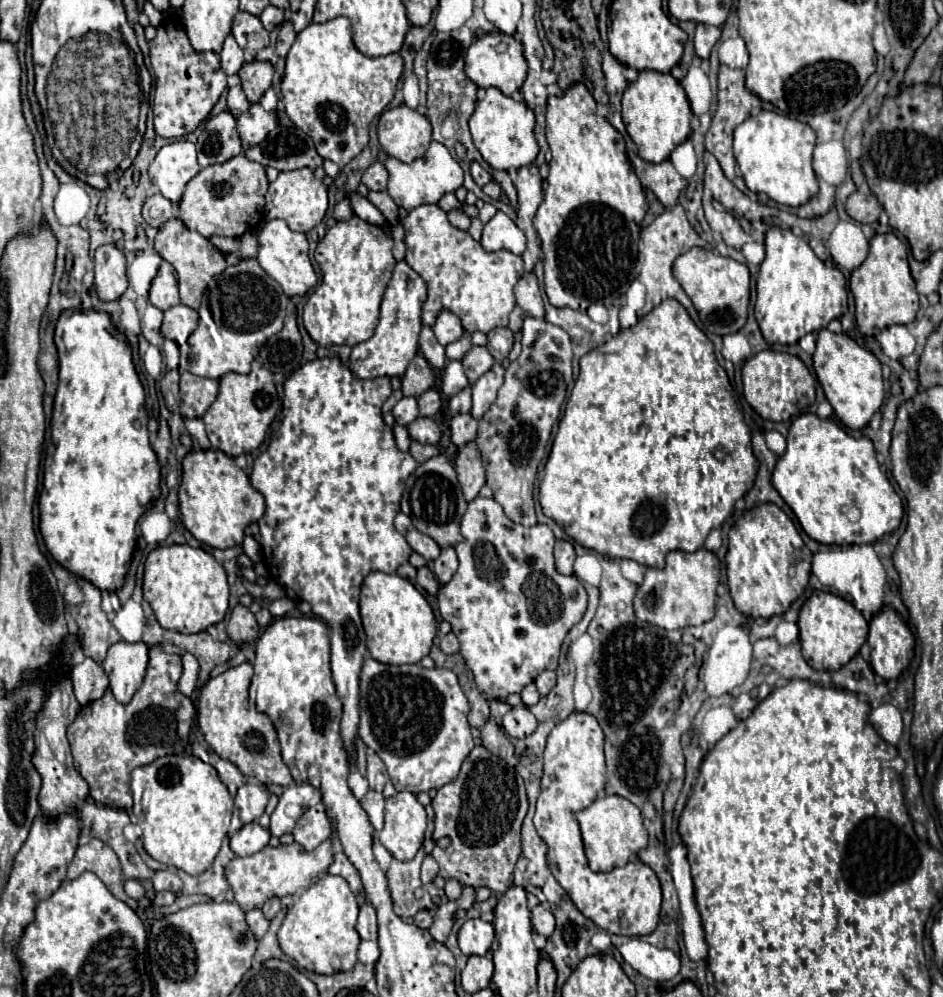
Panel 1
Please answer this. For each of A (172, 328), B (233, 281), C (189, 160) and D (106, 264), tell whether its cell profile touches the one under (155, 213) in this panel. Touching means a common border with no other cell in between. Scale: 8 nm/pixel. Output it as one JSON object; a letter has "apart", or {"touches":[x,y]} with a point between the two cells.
{"A":"apart","B":"apart","C":{"touches":[164,197]},"D":"apart"}

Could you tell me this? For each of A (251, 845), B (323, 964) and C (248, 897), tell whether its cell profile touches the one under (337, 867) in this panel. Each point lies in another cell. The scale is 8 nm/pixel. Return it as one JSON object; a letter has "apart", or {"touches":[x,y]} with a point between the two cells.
{"A":"apart","B":{"touches":[345,881]},"C":{"touches":[333,859]}}

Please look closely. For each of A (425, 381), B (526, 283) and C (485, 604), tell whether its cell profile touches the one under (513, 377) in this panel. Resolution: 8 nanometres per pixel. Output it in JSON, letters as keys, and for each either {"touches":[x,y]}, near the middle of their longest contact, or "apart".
{"A":"apart","B":{"touches":[534,317]},"C":{"touches":[509,518]}}

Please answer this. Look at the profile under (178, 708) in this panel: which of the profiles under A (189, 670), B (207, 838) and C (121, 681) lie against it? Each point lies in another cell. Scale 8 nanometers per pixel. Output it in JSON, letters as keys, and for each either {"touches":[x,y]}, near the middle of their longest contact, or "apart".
{"A":{"touches":[180,677]},"B":{"touches":[138,767]},"C":{"touches":[139,686]}}

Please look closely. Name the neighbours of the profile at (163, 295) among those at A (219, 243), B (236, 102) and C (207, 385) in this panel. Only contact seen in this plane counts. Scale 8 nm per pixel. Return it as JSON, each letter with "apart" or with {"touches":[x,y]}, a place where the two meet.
{"A":"apart","B":"apart","C":"apart"}

